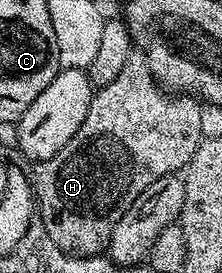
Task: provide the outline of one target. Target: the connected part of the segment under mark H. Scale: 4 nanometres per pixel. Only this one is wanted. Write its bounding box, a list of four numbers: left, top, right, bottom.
[30,52,204,256]

